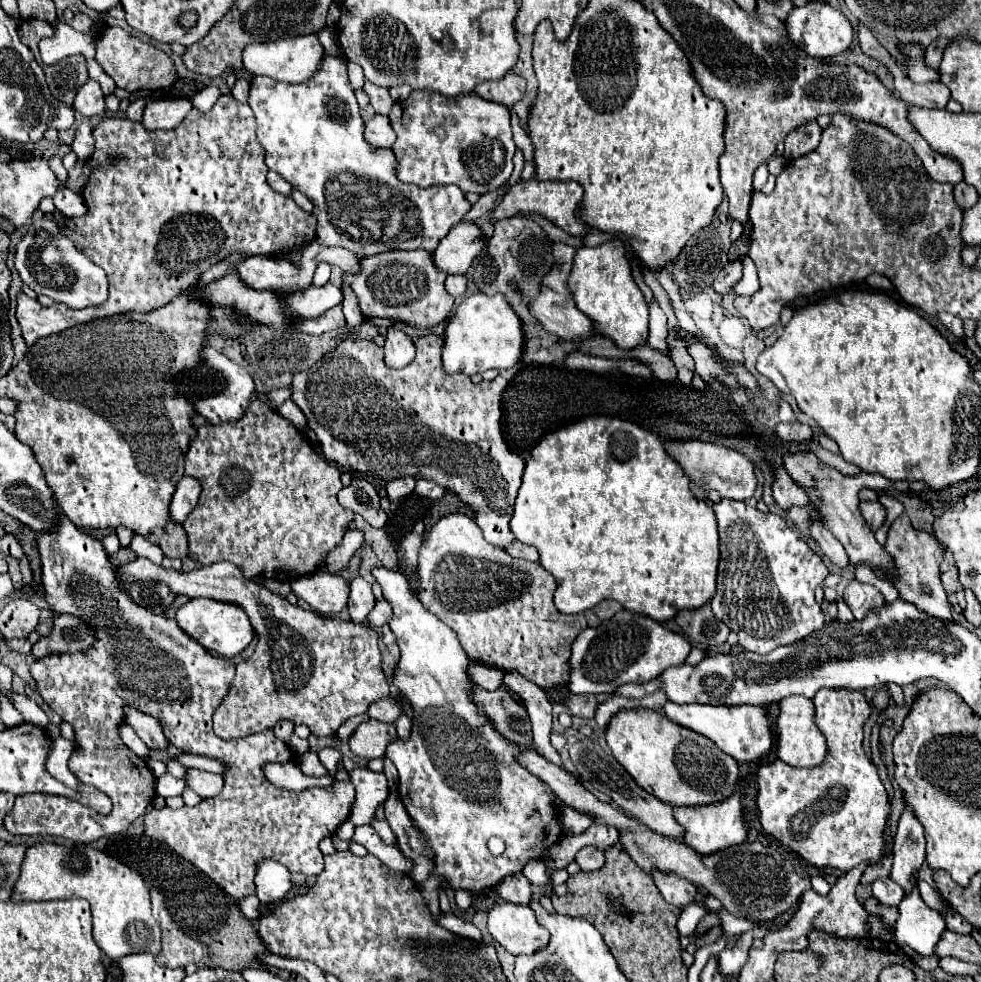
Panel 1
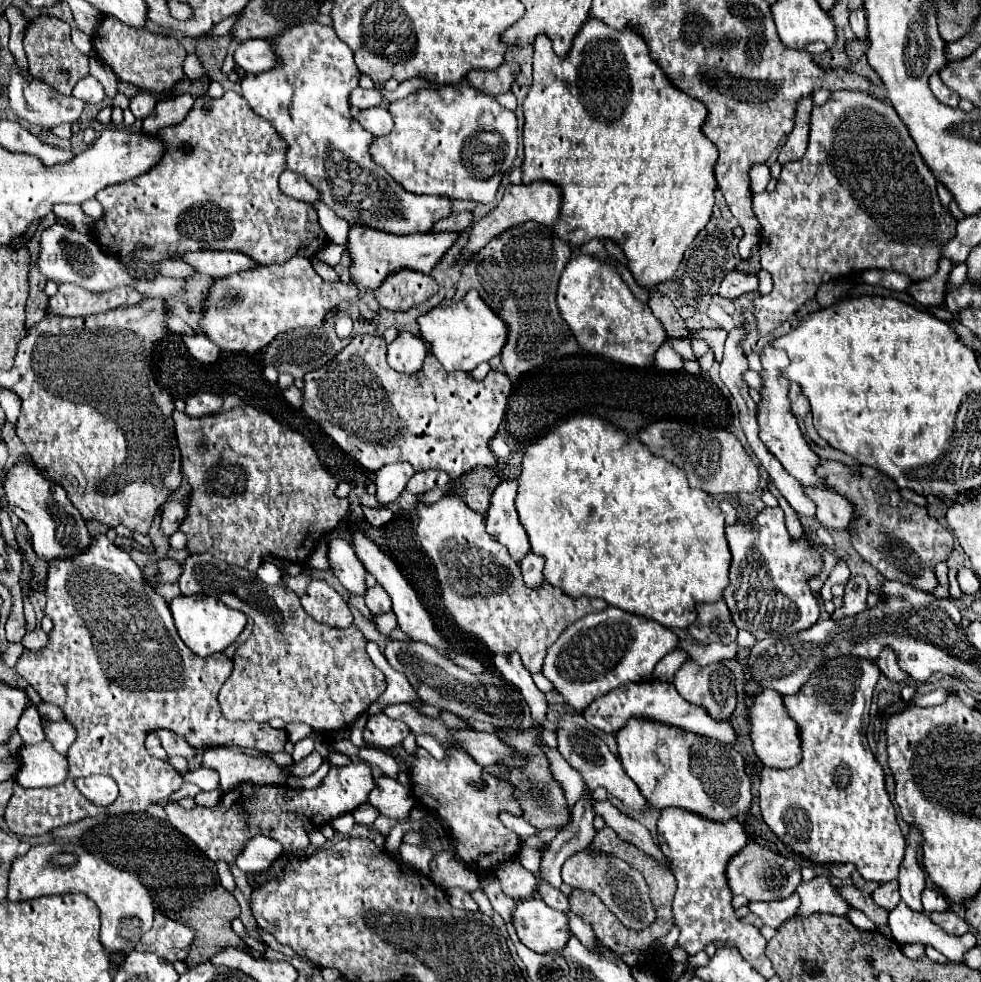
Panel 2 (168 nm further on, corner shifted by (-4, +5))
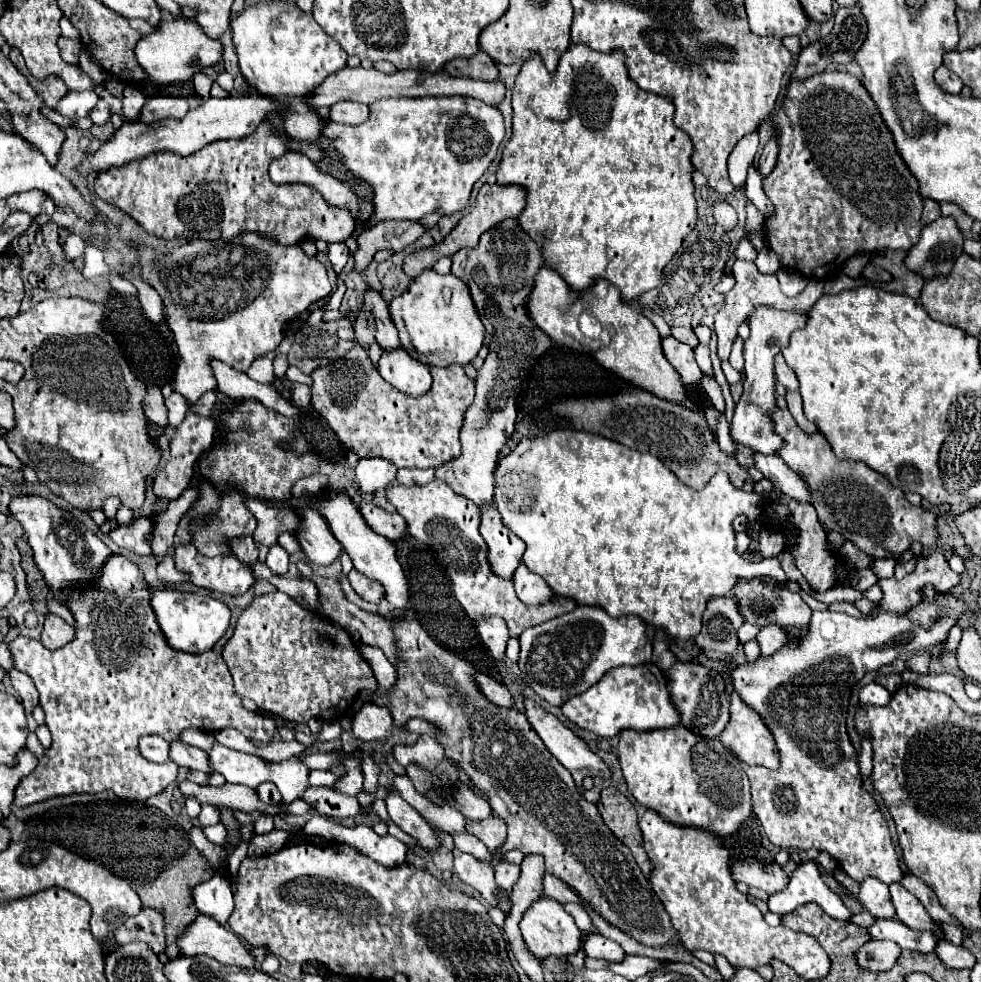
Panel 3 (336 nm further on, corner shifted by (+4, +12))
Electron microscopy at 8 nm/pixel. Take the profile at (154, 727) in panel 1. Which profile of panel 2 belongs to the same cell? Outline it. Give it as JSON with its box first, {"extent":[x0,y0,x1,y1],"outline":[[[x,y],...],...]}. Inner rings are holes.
{"extent":[154,729,194,759],"outline":[[[156,729],[154,733],[158,735],[162,747],[166,749],[166,753],[168,753],[170,757],[174,757],[174,755],[184,757],[184,759],[194,757],[194,749],[192,749],[180,735],[176,735],[176,733],[168,731],[168,729]]]}

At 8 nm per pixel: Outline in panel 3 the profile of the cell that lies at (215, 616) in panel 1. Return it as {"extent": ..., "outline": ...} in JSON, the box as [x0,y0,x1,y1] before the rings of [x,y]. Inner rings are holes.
{"extent":[150,590,230,654],"outline":[[[158,590],[150,596],[150,606],[156,614],[158,626],[166,638],[166,642],[174,650],[202,654],[210,650],[220,636],[226,632],[230,624],[230,610],[226,604],[212,596],[192,594],[192,592],[178,592],[178,590]]]}

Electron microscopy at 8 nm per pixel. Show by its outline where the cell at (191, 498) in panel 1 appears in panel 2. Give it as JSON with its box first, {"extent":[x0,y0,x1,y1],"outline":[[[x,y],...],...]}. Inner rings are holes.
{"extent":[162,495,190,537],"outline":[[[190,495],[176,499],[176,501],[168,501],[162,507],[162,531],[166,537],[170,537],[174,531],[178,531],[182,519],[186,517],[188,503],[190,503]]]}

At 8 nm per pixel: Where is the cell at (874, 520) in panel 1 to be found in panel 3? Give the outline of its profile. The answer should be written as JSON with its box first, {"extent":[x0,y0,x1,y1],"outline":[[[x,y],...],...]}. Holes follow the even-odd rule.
{"extent":[754,454,810,502],"outline":[[[754,454],[754,466],[756,470],[760,470],[778,490],[782,490],[786,496],[794,498],[794,500],[802,500],[802,502],[810,502],[810,494],[806,484],[802,482],[802,478],[796,476],[796,472],[792,472],[790,468],[786,468],[786,464],[780,460],[780,456],[774,454]]]}

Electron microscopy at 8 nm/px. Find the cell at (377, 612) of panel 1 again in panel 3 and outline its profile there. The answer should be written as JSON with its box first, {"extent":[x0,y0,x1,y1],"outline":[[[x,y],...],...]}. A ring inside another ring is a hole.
{"extent":[348,568,384,604],"outline":[[[354,568],[350,570],[348,580],[350,580],[352,588],[354,588],[364,600],[374,602],[374,604],[378,604],[378,602],[382,600],[384,588],[382,588],[380,582],[376,582],[376,580],[372,580],[372,578],[368,578],[368,576],[364,576],[362,572],[358,572],[358,570],[354,570]]]}

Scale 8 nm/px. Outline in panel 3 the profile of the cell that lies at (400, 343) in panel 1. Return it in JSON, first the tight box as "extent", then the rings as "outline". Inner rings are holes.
{"extent":[378,348,432,396],"outline":[[[400,348],[382,352],[378,372],[388,384],[404,392],[406,396],[424,396],[432,384],[428,366],[416,364],[416,360],[406,356],[406,352],[402,352]]]}

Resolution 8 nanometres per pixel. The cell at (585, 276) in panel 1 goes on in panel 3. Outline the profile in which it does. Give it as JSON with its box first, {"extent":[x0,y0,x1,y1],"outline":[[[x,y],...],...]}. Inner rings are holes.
{"extent":[526,268,704,414],"outline":[[[542,268],[534,278],[532,292],[526,300],[526,314],[552,342],[578,352],[588,352],[606,370],[618,374],[634,386],[672,404],[704,414],[704,408],[688,394],[682,378],[666,360],[656,326],[640,310],[624,304],[620,300],[620,292],[612,288],[610,282],[596,280],[596,284],[586,292],[574,294],[558,272]]]}

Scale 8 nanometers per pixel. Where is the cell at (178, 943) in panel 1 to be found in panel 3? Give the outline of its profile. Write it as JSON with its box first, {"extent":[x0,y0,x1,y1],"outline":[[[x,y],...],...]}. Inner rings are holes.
{"extent":[114,908,166,954],"outline":[[[144,908],[140,914],[128,918],[118,930],[114,930],[114,938],[118,944],[146,942],[156,954],[162,954],[166,948],[164,916],[152,908]]]}

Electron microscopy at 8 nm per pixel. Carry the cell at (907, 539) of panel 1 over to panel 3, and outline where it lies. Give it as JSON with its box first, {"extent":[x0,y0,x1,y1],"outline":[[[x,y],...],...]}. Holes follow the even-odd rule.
{"extent":[770,408,938,558],"outline":[[[776,408],[770,414],[774,432],[784,440],[778,456],[806,482],[810,490],[810,504],[818,512],[818,520],[826,530],[840,532],[856,548],[872,558],[898,558],[910,550],[912,540],[924,546],[934,546],[938,538],[936,514],[922,506],[912,506],[900,488],[892,486],[886,476],[868,468],[864,462],[840,460],[828,440],[816,432],[806,434],[788,408]]]}

